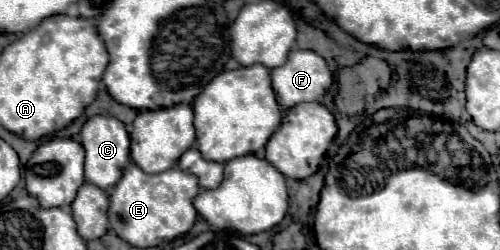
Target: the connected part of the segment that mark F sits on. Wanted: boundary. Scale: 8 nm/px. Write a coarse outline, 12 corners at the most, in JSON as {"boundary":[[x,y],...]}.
{"boundary":[[292,50],[270,70],[282,108],[320,100],[332,86],[326,60]]}

